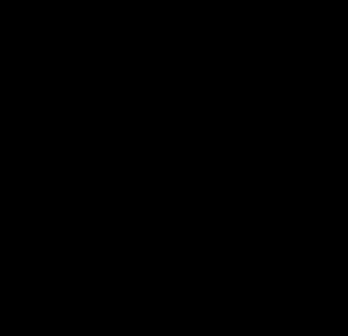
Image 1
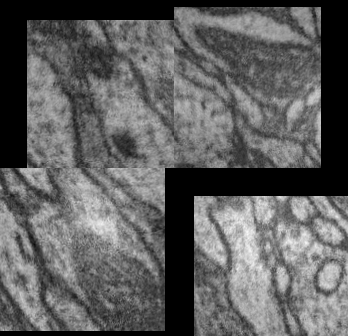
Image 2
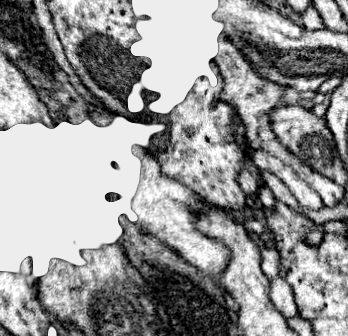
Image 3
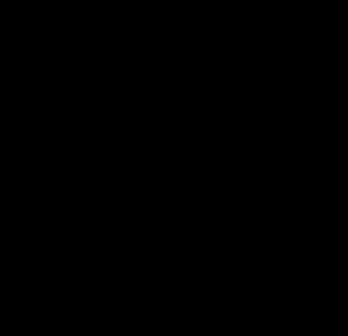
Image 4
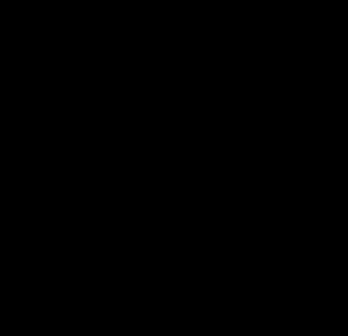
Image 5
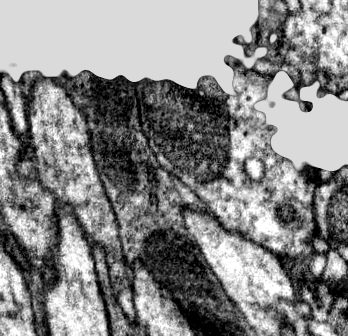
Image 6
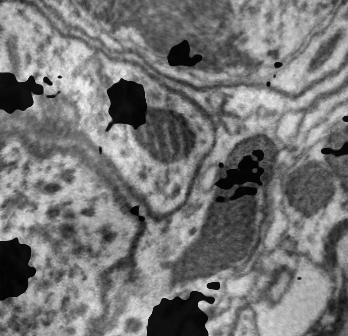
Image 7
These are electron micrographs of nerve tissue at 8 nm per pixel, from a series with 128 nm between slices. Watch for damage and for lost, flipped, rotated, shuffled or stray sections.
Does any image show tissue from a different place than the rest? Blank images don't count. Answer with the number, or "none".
7

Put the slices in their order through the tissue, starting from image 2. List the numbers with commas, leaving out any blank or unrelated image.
2, 3, 6

